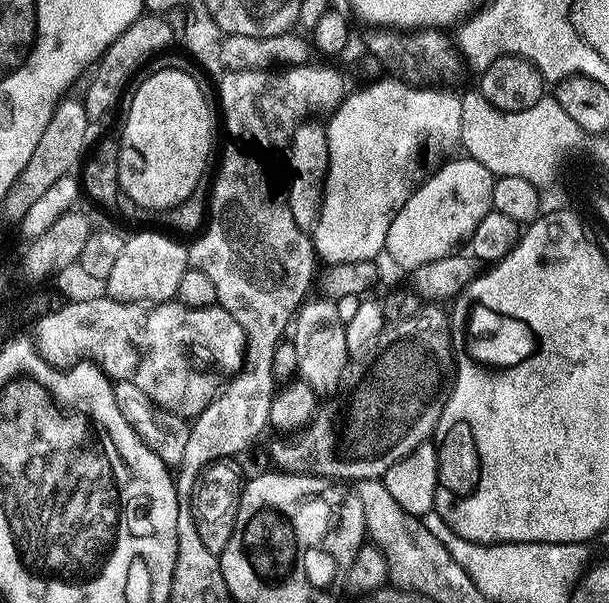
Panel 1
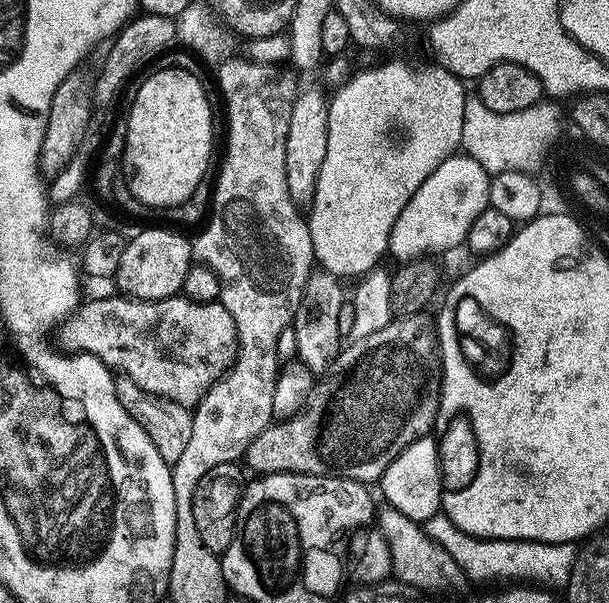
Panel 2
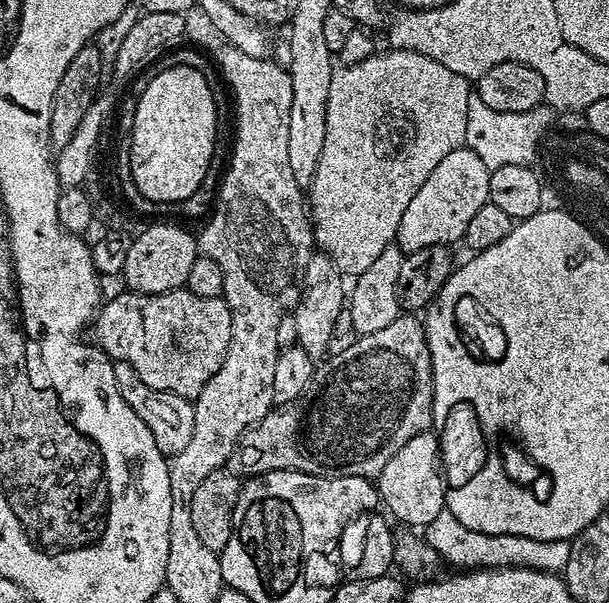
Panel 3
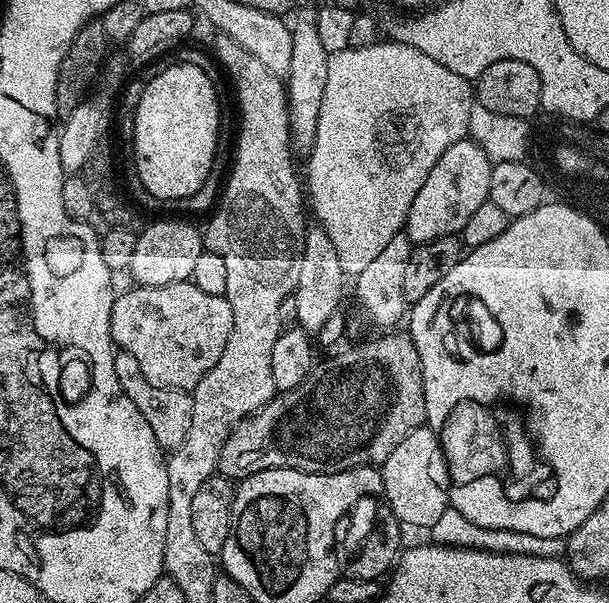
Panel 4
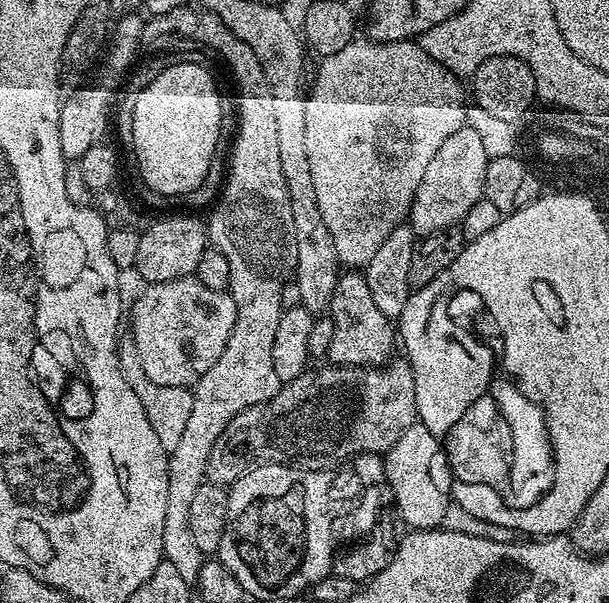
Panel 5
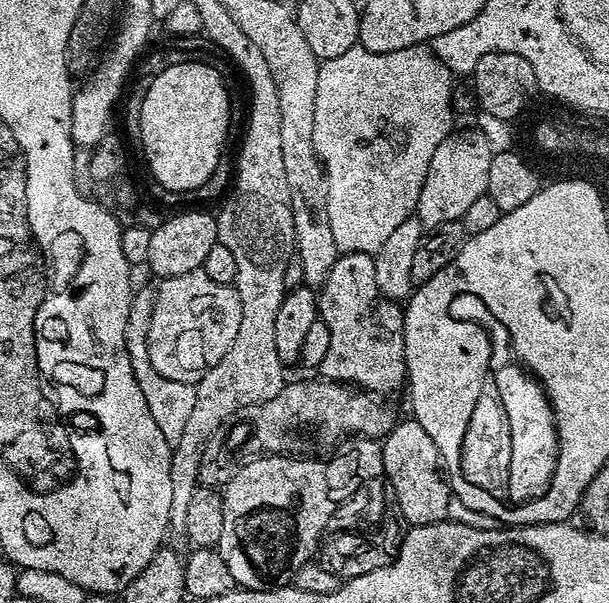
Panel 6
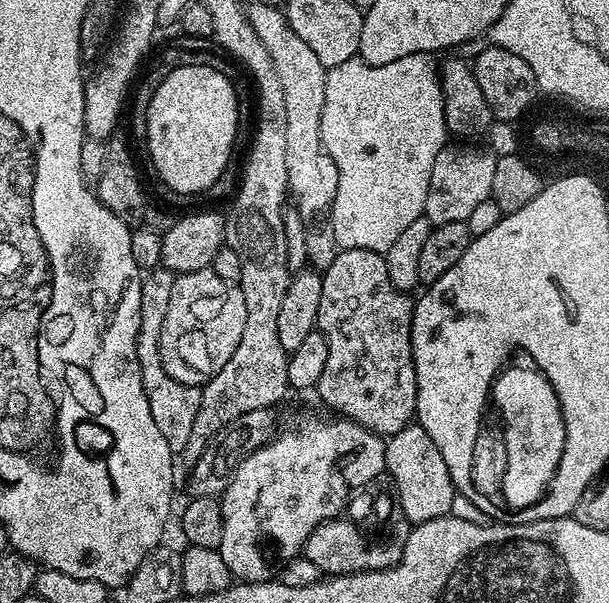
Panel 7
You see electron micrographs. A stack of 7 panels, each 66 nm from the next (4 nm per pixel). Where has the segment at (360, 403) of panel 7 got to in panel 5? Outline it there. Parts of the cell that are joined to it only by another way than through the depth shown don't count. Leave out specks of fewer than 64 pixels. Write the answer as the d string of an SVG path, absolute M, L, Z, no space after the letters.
M348 270L341 275L340 281L334 286L334 294L332 295L332 303L330 305L330 315L334 322L334 342L330 342L330 350L328 351L327 359L336 366L380 366L385 363L393 355L392 347L397 347L398 332L394 327L393 321L386 314L382 314L382 310L378 310L377 304L374 302L374 297L370 294L370 286L366 286L366 278L359 271Z

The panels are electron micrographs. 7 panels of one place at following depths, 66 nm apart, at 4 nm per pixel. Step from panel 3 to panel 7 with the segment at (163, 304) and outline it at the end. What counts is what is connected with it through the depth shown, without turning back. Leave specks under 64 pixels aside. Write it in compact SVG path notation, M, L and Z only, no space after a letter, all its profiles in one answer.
M211 267L177 275L174 294L170 294L170 310L166 310L166 322L160 335L166 374L183 384L207 384L226 362L230 362L230 354L238 350L245 326L246 298L242 298L239 284L222 282Z

